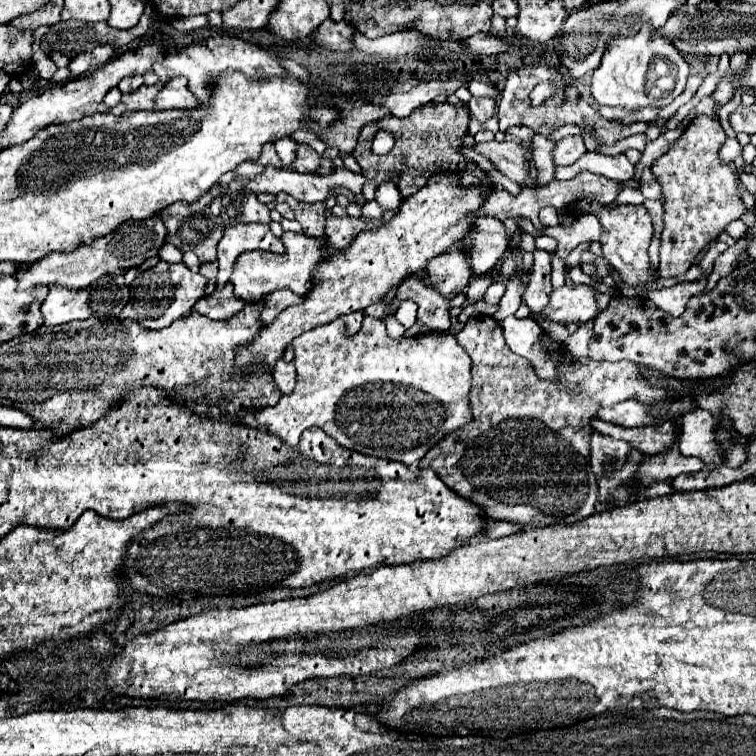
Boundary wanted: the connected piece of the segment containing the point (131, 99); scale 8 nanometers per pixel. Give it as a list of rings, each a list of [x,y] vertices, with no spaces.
[[[160,80],[158,84],[154,86],[140,86],[134,94],[124,94],[120,104],[110,108],[116,116],[120,116],[122,112],[128,112],[128,110],[154,110],[154,96],[160,92],[160,88],[166,84],[168,80]]]

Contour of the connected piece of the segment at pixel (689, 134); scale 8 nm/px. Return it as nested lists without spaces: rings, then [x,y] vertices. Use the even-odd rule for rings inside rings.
[[[696,116],[670,150],[652,164],[652,174],[662,188],[664,206],[658,264],[658,274],[662,278],[684,274],[694,264],[700,248],[712,242],[732,220],[746,212],[736,188],[736,166],[724,164],[718,158],[718,148],[724,138],[726,134],[716,118]]]

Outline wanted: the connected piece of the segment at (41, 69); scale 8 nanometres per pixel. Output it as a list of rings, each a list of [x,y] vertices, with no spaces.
[[[36,40],[33,46],[33,68],[40,74],[41,78],[50,80],[52,76],[55,74],[55,72],[58,70],[58,67],[50,58],[44,56],[44,54],[40,52],[39,48],[40,42]]]

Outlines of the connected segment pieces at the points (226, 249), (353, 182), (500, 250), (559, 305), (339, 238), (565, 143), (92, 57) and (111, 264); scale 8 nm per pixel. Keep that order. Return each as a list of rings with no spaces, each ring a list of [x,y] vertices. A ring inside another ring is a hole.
[[[238,224],[226,228],[222,240],[218,242],[218,284],[216,290],[222,290],[232,274],[236,258],[252,250],[270,250],[276,254],[284,252],[280,238],[276,238],[264,224]]]
[[[266,166],[266,170],[260,176],[256,176],[256,178],[238,178],[238,180],[240,180],[242,188],[250,190],[254,196],[258,196],[262,192],[278,194],[278,192],[284,190],[286,194],[290,194],[292,198],[302,200],[302,202],[324,202],[326,198],[336,196],[336,192],[334,192],[336,188],[346,188],[348,192],[352,192],[354,200],[358,200],[362,196],[362,186],[368,182],[366,176],[354,174],[348,168],[338,168],[332,174],[312,174],[312,172],[302,172],[300,174],[300,172],[290,170],[290,168],[282,170],[282,168],[274,168],[274,166]]]
[[[482,216],[474,224],[474,232],[462,240],[462,246],[472,252],[470,268],[474,274],[486,274],[506,254],[510,238],[502,220],[494,216]]]
[[[576,284],[576,286],[560,286],[550,294],[550,304],[542,316],[554,322],[576,322],[582,324],[590,318],[596,318],[598,302],[596,302],[596,288],[590,284]]]
[[[330,216],[326,220],[326,240],[332,248],[336,250],[344,250],[352,244],[352,240],[362,234],[362,232],[368,232],[368,230],[378,230],[384,226],[384,220],[378,220],[378,218],[352,218],[352,216],[346,216],[346,218],[336,218],[336,216]]]
[[[566,136],[560,142],[556,142],[554,148],[554,164],[556,166],[570,166],[574,164],[582,154],[586,152],[584,138],[582,136]]]
[[[100,46],[92,52],[86,52],[86,54],[78,54],[74,62],[70,62],[70,70],[72,74],[82,74],[82,72],[90,72],[94,70],[98,64],[104,64],[106,60],[110,60],[114,56],[114,48],[106,48],[106,46]],[[104,50],[104,52],[100,52]],[[110,50],[110,52],[108,52]]]
[[[158,214],[146,220],[126,220],[114,232],[92,240],[92,244],[80,244],[74,252],[52,252],[46,258],[34,264],[22,264],[22,272],[18,272],[20,288],[30,288],[34,284],[58,284],[64,288],[86,288],[102,276],[118,278],[128,268],[140,266],[144,260],[158,256],[160,248],[166,242],[166,226]]]

